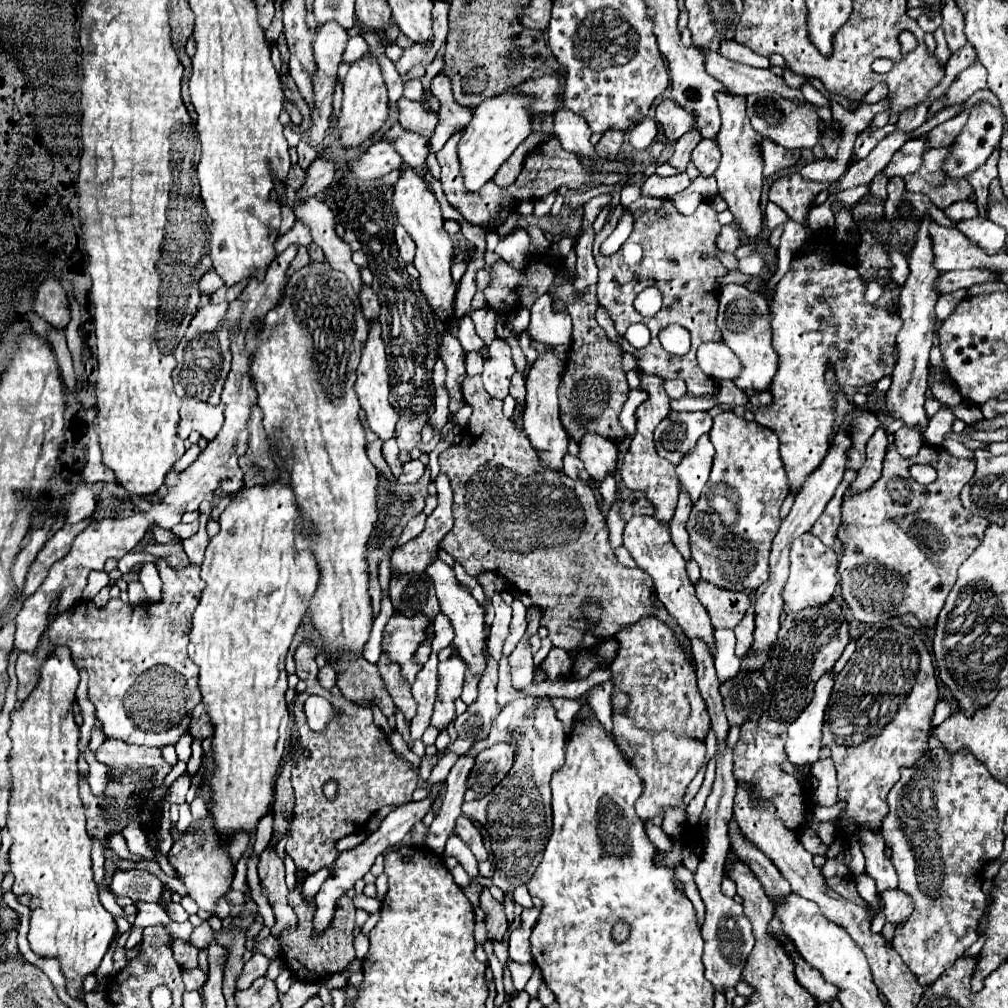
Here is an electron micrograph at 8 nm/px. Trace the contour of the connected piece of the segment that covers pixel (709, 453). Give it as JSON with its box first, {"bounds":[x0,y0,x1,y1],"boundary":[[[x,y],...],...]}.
{"bounds":[677,435,713,503],"boundary":[[[709,435],[699,437],[695,449],[683,459],[683,463],[677,465],[677,475],[681,481],[681,489],[687,489],[693,503],[699,499],[711,471],[713,463],[713,443],[709,441]]]}

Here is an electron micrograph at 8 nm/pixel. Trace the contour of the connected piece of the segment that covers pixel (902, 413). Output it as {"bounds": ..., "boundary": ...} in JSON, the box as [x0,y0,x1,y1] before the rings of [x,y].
{"bounds":[885,215,939,429],"boundary":[[[931,215],[921,217],[919,233],[915,237],[915,245],[911,249],[911,259],[909,259],[909,269],[911,275],[905,281],[905,287],[901,289],[901,305],[899,305],[899,317],[903,319],[903,327],[897,335],[897,347],[899,347],[899,361],[893,369],[893,383],[885,395],[885,411],[891,413],[893,417],[901,417],[905,425],[921,425],[923,429],[927,427],[927,415],[923,409],[925,403],[925,391],[927,391],[927,367],[929,367],[929,353],[933,347],[933,331],[935,331],[935,303],[939,299],[939,291],[935,287],[935,281],[939,279],[939,271],[933,267],[935,253],[931,249],[931,237],[929,237],[929,227],[933,219]]]}

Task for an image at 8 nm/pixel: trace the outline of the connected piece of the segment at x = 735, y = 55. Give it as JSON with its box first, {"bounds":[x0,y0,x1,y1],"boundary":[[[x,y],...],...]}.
{"bounds":[721,39,771,69],"boundary":[[[725,39],[721,43],[721,55],[731,59],[731,61],[737,61],[737,63],[745,63],[745,65],[751,65],[751,67],[761,67],[761,69],[769,69],[771,67],[771,61],[767,57],[759,57],[755,55],[751,49],[739,45],[737,41],[733,39]]]}

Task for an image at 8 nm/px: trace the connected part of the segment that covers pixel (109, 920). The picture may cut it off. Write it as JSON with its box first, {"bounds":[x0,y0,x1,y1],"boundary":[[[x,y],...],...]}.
{"bounds":[7,645,117,995],"boundary":[[[55,645],[39,669],[39,681],[29,697],[23,701],[21,709],[11,713],[9,737],[13,741],[11,749],[11,775],[13,789],[9,799],[7,829],[13,837],[9,849],[9,865],[15,875],[13,893],[31,893],[31,929],[29,945],[39,957],[59,957],[61,969],[69,979],[69,993],[77,995],[81,991],[83,977],[95,973],[109,943],[117,935],[117,925],[113,915],[101,905],[97,887],[93,883],[91,871],[91,841],[85,831],[85,813],[79,797],[79,769],[77,769],[77,741],[79,725],[73,719],[71,703],[75,701],[75,689],[79,685],[79,671],[67,647]]]}

